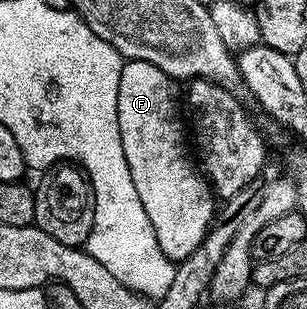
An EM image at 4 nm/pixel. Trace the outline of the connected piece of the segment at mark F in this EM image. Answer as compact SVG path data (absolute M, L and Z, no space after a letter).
M125 60L122 63L117 113L123 154L127 158L126 166L131 170L131 182L135 182L139 202L143 202L143 210L147 210L147 218L155 230L155 238L163 254L167 254L167 258L174 262L187 259L199 246L199 242L203 242L215 215L215 193L208 179L199 171L191 152L189 157L189 152L185 149L187 132L186 129L185 132L181 129L181 116L177 113L176 106L169 101L176 94L177 88L178 85L151 62Z

